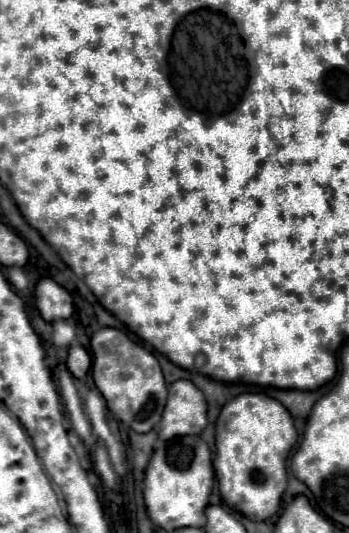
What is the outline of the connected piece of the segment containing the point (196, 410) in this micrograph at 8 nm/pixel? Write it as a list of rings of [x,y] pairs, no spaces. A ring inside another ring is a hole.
[[[187,379],[169,385],[169,399],[159,423],[159,439],[199,435],[207,425],[207,403],[203,393]]]

